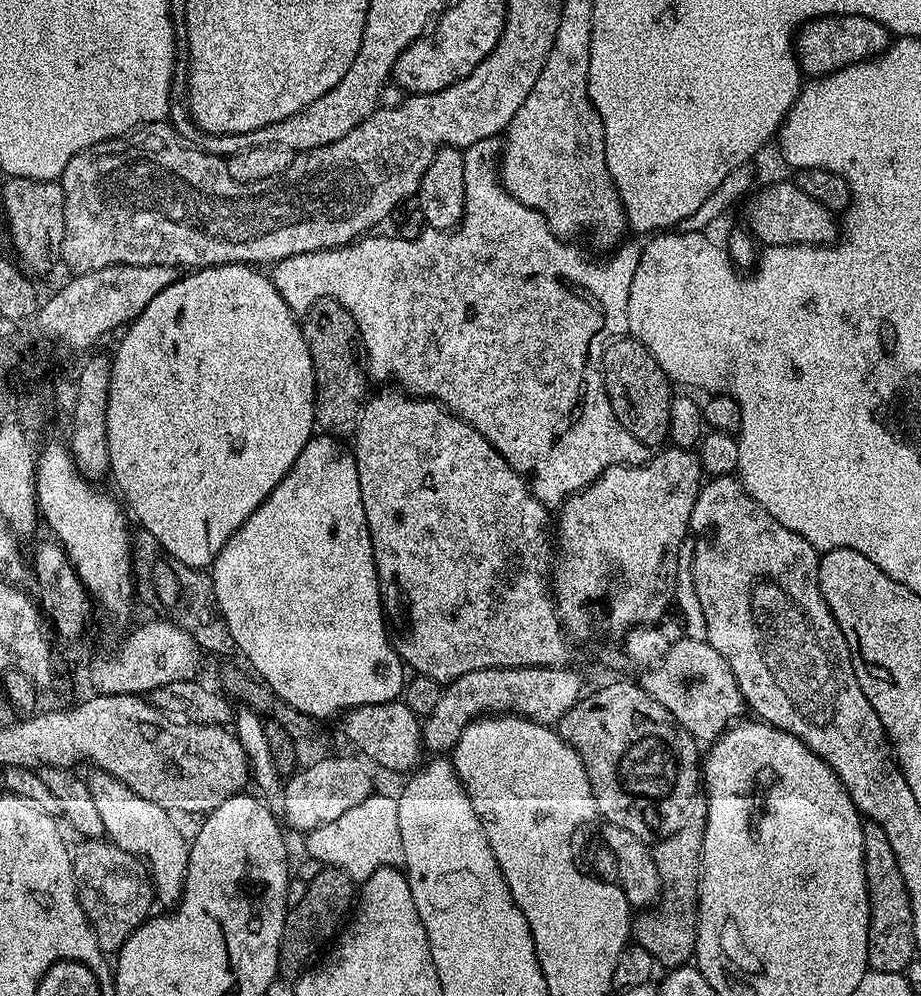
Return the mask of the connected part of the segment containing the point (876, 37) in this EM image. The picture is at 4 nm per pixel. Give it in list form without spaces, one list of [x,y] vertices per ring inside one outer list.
[[[820,16],[801,24],[794,36],[794,51],[799,71],[808,78],[829,76],[844,69],[847,64],[857,64],[879,56],[889,47],[890,33],[883,24],[865,16]]]

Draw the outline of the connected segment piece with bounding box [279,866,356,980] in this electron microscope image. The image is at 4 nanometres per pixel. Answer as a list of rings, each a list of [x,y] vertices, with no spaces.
[[[326,866],[314,880],[307,883],[306,888],[301,904],[291,909],[284,920],[279,975],[290,980],[299,977],[321,955],[320,950],[332,938],[335,939],[336,930],[342,920],[347,919],[350,904],[352,902],[353,905],[356,896],[355,883],[340,868]]]

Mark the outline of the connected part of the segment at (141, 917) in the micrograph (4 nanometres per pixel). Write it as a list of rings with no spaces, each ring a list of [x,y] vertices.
[[[81,839],[80,845],[74,848],[72,858],[72,873],[76,879],[76,896],[80,899],[82,910],[88,919],[88,925],[94,930],[98,946],[105,954],[119,953],[121,946],[134,934],[134,930],[149,919],[148,912],[154,905],[152,878],[143,860],[138,856],[131,856],[116,844],[107,839]]]

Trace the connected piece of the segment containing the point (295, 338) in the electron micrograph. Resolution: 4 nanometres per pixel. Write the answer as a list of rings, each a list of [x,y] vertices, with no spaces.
[[[215,264],[213,268],[201,268],[181,275],[170,286],[166,286],[162,290],[162,294],[158,294],[152,299],[150,306],[146,306],[146,310],[142,310],[142,314],[138,314],[136,320],[133,320],[131,324],[123,329],[122,335],[124,335],[124,337],[121,338],[120,345],[117,346],[116,352],[113,351],[111,353],[110,396],[106,402],[106,438],[110,442],[110,476],[111,479],[116,479],[117,489],[115,488],[115,491],[122,497],[127,511],[131,513],[134,520],[134,515],[136,515],[137,522],[141,524],[139,527],[154,538],[158,538],[158,542],[162,547],[164,547],[171,556],[178,558],[178,562],[186,562],[186,566],[190,566],[191,568],[201,570],[211,569],[213,562],[218,558],[218,554],[222,550],[222,546],[226,546],[226,542],[238,531],[242,526],[242,522],[246,522],[246,518],[250,518],[250,514],[254,514],[254,510],[258,510],[258,506],[262,506],[262,502],[271,494],[274,490],[274,486],[278,486],[282,482],[282,478],[286,478],[290,466],[294,466],[298,454],[302,454],[306,442],[313,436],[314,429],[317,427],[316,371],[312,365],[310,350],[306,346],[304,329],[301,321],[290,310],[290,306],[286,306],[286,302],[282,302],[282,294],[278,294],[278,290],[274,286],[271,275],[264,273],[263,276],[260,272],[263,271],[261,271],[259,267],[251,264]]]

